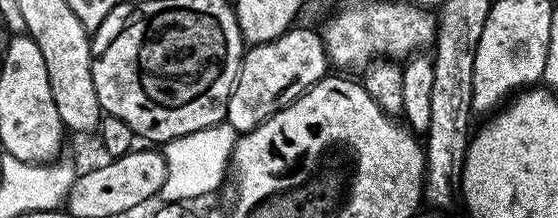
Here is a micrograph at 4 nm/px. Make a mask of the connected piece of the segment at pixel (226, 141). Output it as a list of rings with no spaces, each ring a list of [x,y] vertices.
[[[224,122],[197,130],[193,134],[185,134],[162,145],[161,151],[167,167],[162,199],[167,202],[192,202],[198,196],[207,196],[217,191],[223,184],[223,174],[228,173],[236,139],[233,126]]]

